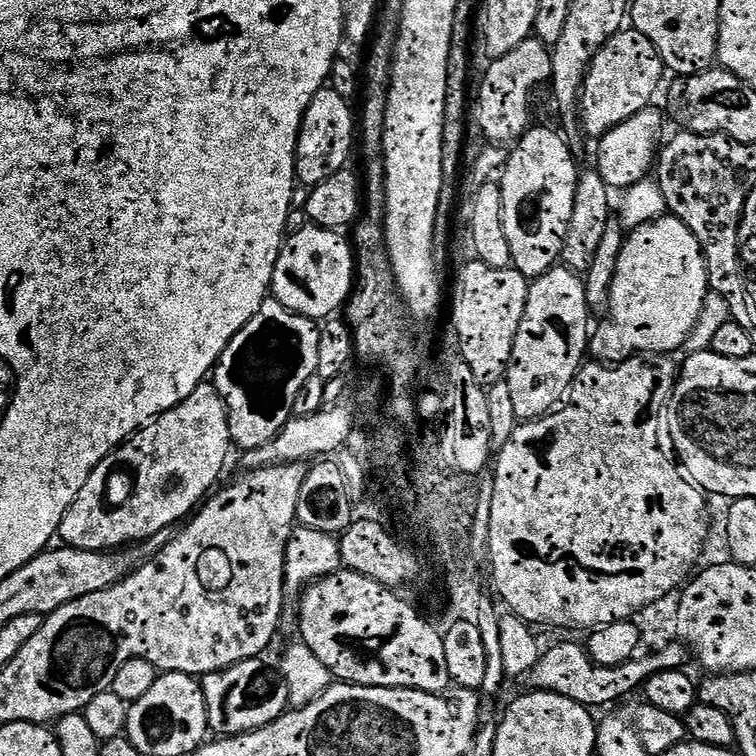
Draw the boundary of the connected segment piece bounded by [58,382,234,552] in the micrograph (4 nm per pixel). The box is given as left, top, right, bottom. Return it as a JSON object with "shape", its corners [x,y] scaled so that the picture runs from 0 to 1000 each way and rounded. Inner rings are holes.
{"shape":[[[284,507],[263,508],[251,526],[185,567],[122,623],[114,643],[85,683],[78,713],[93,725],[140,730],[180,722],[212,704],[222,704],[226,693],[237,694],[245,685],[253,684],[266,663],[287,644],[286,634],[295,627],[302,614],[302,597],[308,597],[308,593],[300,532]]]}

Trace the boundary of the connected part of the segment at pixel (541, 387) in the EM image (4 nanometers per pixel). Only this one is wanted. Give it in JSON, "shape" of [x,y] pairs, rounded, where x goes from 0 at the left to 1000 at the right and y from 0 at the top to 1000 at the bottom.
{"shape":[[[737,352],[729,354],[722,362],[708,366],[700,374],[696,410],[690,415],[685,442],[680,447],[680,463],[669,493],[684,557],[712,556],[716,550],[725,549],[750,525],[751,512],[757,509],[758,500],[767,493],[780,460],[778,422],[780,422],[780,414],[769,361]]]}

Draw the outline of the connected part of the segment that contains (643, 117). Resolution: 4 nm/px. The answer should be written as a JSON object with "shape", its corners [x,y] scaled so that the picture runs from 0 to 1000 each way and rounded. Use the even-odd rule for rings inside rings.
{"shape":[[[868,140],[844,146],[844,151],[839,151],[839,156],[828,156],[828,161],[812,167],[812,172],[807,172],[799,180],[792,181],[794,197],[788,201],[786,222],[787,226],[796,230],[796,235],[804,243],[806,250],[829,251],[849,242],[851,238],[858,237],[860,229],[869,216],[876,187],[880,184],[877,180],[881,153],[874,144],[873,148]]]}

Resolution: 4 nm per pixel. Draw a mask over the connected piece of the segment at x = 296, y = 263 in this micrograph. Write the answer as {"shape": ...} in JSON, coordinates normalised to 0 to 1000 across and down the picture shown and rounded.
{"shape":[[[406,299],[397,302],[392,308],[377,316],[376,327],[368,336],[368,347],[362,352],[362,368],[360,369],[358,390],[378,410],[384,410],[396,418],[403,418],[406,423],[427,426],[433,418],[439,418],[444,411],[459,403],[468,385],[468,366],[471,365],[471,341],[464,321],[454,317],[448,306],[422,299]]]}

